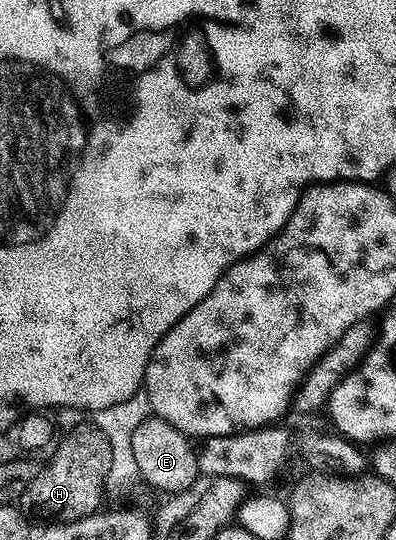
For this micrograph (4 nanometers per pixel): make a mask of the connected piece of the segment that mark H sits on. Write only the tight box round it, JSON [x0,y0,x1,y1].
[20,421,114,523]

